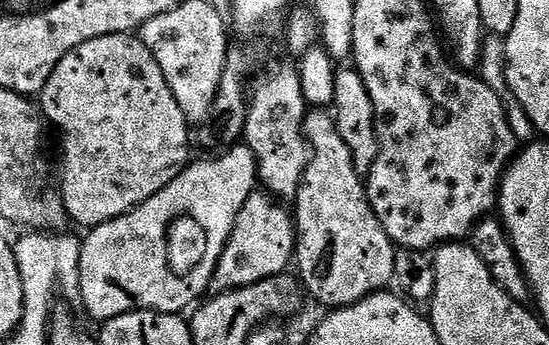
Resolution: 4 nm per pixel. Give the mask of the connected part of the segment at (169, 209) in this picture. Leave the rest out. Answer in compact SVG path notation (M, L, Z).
M246 145L224 150L218 157L203 158L207 159L196 158L188 162L179 176L165 185L161 193L149 197L149 201L86 232L80 249L78 298L93 318L106 321L128 315L130 311L158 311L160 315L183 313L194 299L202 300L208 294L215 266L221 261L221 253L233 233L241 209L249 197L256 194L260 178L255 155Z

